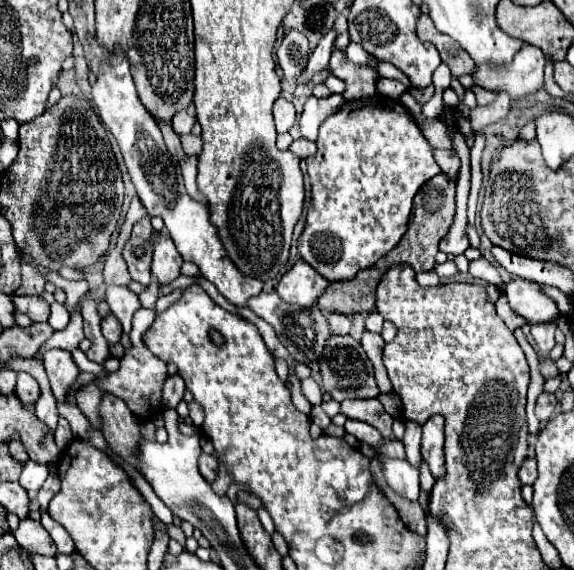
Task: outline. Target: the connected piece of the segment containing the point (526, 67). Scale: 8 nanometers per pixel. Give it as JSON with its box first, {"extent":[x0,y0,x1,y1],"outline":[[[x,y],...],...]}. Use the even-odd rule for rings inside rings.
{"extent":[472,44,544,98],"outline":[[[524,44],[512,64],[504,70],[494,72],[490,66],[478,66],[478,72],[472,78],[486,90],[504,90],[512,98],[526,96],[544,86],[544,52],[536,46]]]}

